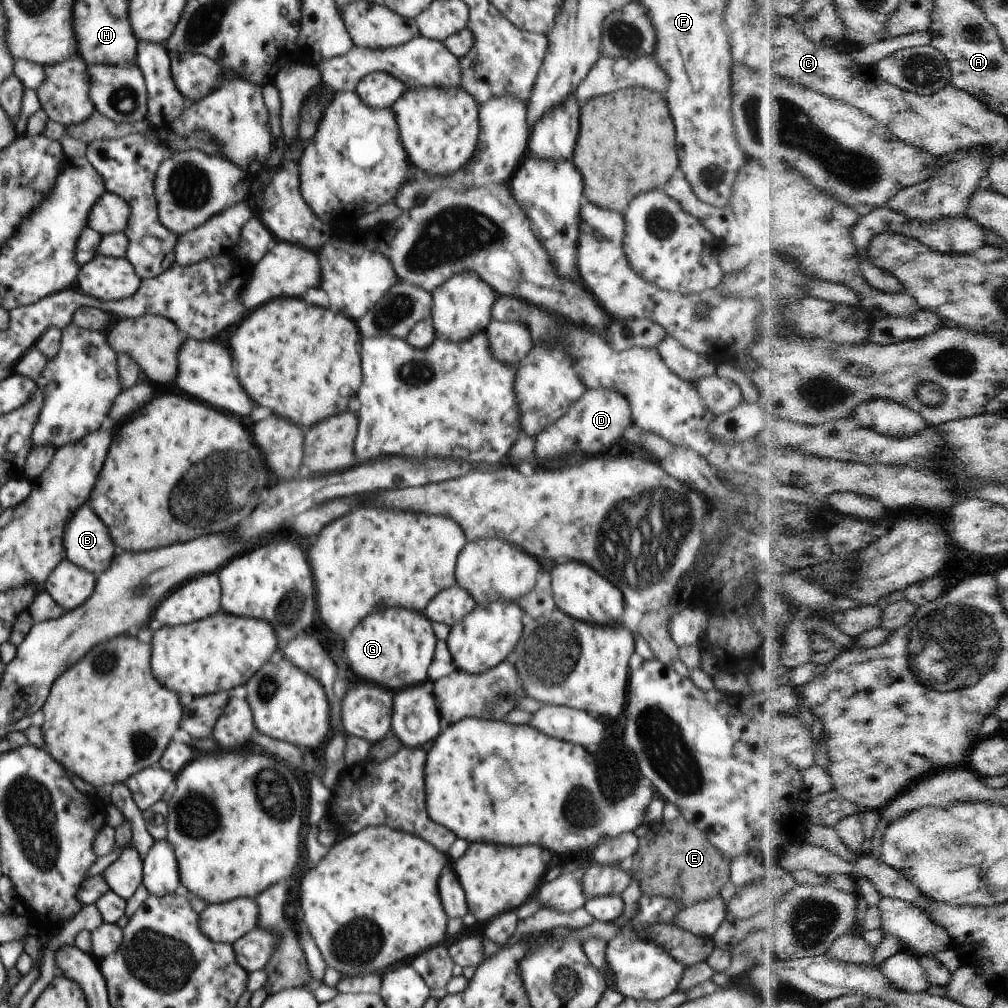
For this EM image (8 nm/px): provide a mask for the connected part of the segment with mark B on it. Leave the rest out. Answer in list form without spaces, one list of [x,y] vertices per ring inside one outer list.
[[[82,504],[64,528],[66,559],[95,576],[109,570],[108,566],[119,552],[108,528],[97,518],[89,504]]]

